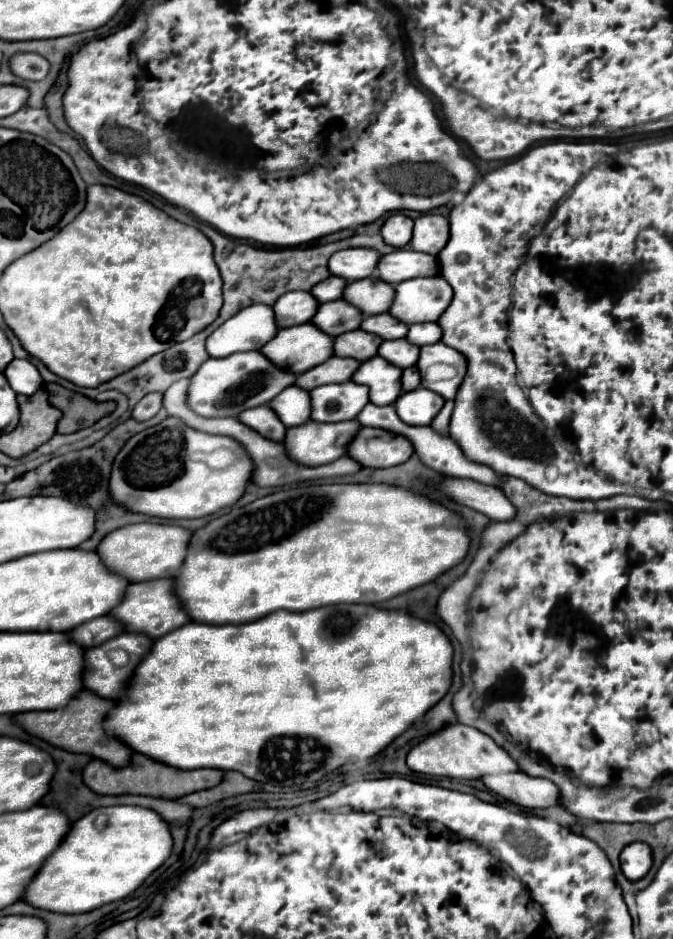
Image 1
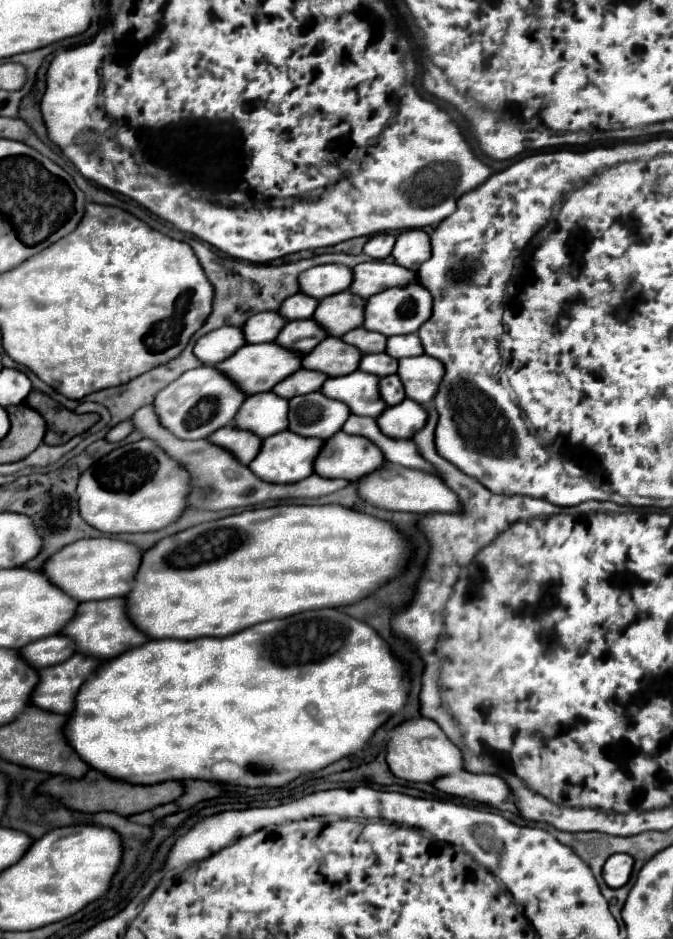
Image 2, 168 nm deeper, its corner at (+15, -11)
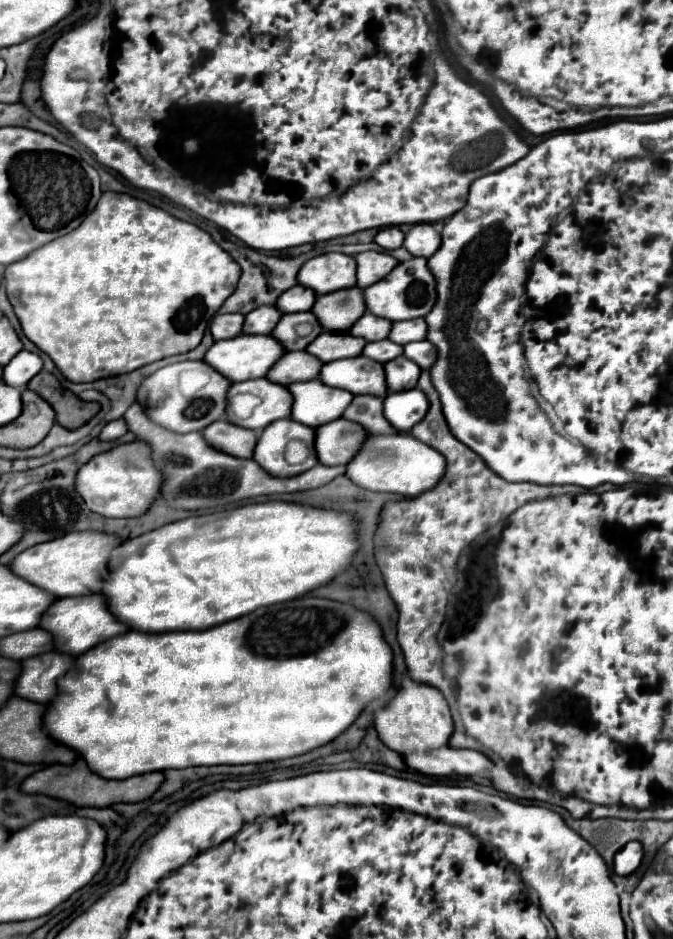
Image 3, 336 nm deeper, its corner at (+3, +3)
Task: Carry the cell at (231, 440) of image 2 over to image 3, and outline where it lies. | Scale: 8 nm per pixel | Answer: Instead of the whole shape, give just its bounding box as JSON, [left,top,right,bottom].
[203,420,257,458]

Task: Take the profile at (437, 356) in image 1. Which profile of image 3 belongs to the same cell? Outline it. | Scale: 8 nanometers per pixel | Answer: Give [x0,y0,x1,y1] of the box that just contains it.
[405,340,437,370]

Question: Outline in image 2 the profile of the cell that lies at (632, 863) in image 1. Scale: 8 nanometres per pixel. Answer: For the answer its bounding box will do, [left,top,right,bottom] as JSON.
[603,854,633,888]

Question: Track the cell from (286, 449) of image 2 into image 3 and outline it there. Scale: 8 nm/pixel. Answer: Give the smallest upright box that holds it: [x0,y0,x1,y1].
[253,418,319,478]

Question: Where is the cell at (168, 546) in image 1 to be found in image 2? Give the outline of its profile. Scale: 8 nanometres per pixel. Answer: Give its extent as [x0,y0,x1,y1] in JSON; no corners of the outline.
[41,538,143,602]

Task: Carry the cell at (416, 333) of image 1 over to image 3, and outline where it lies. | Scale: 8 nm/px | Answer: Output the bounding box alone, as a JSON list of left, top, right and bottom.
[389,318,427,346]

